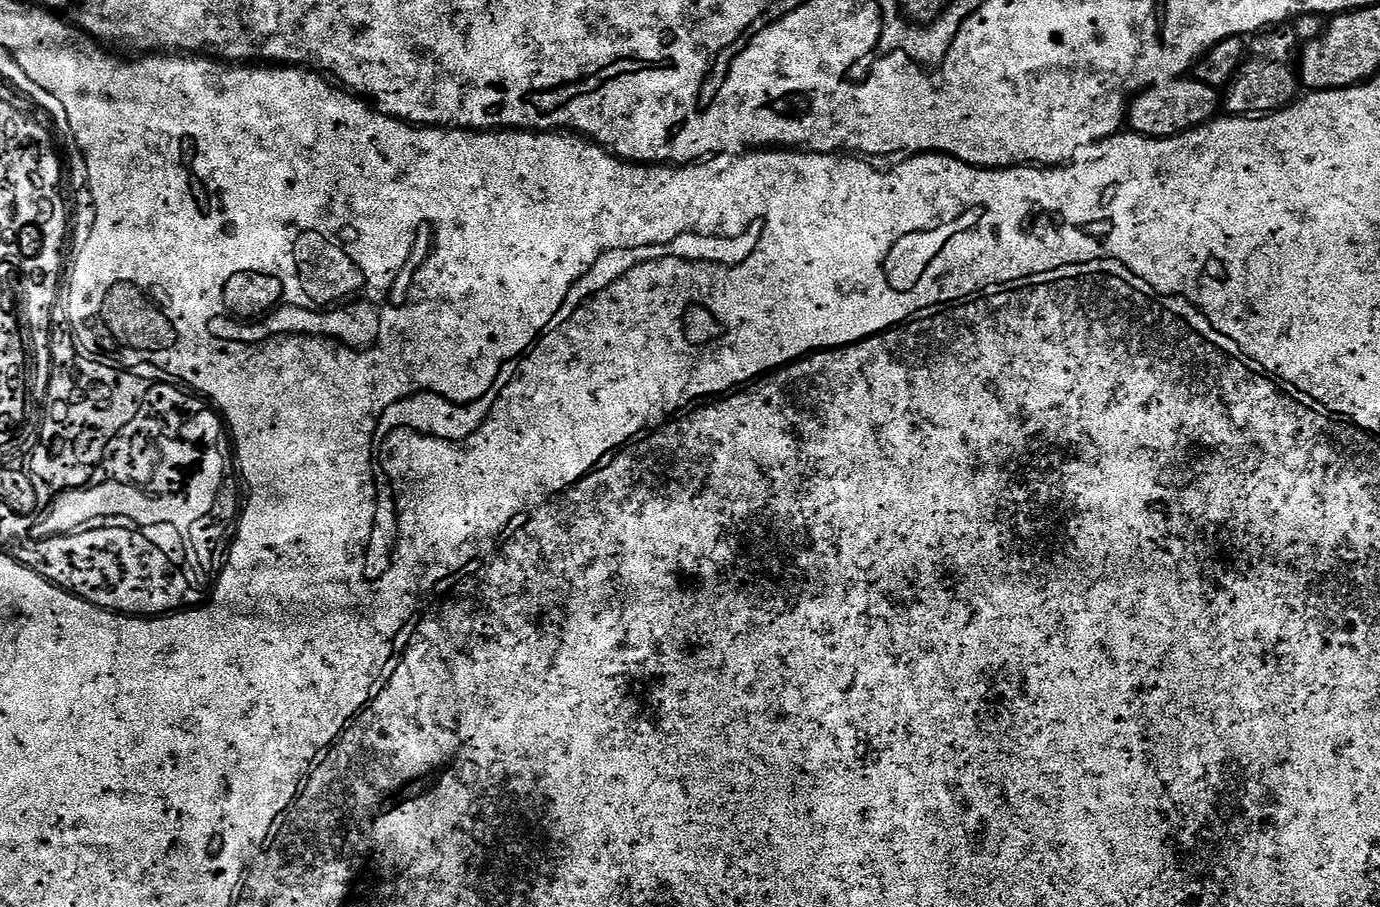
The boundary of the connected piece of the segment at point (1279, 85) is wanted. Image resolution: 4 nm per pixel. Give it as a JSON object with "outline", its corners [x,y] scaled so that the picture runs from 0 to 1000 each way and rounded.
{"outline":[[[936,25],[925,26],[923,31],[917,31],[916,34],[909,36],[903,57],[904,65],[896,78],[892,93],[889,94],[889,122],[893,128],[917,128],[937,118],[943,101],[940,71],[943,49]]]}

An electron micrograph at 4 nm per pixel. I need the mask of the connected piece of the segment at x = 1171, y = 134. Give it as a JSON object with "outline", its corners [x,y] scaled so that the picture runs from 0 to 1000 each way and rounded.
{"outline":[[[866,86],[844,88],[843,93],[836,93],[828,101],[820,107],[816,137],[824,151],[836,154],[849,154],[857,146],[869,143],[882,127],[881,118],[886,115],[886,106],[876,93]]]}

